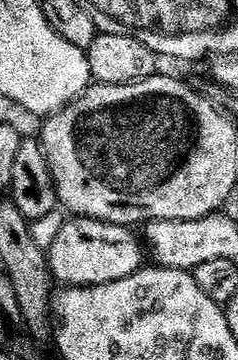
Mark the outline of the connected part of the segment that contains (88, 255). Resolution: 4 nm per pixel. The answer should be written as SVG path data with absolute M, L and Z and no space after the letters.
M71 218L66 221L53 245L51 275L60 285L72 288L92 288L98 284L129 278L144 267L145 244L134 236L130 227L110 224L104 220Z

